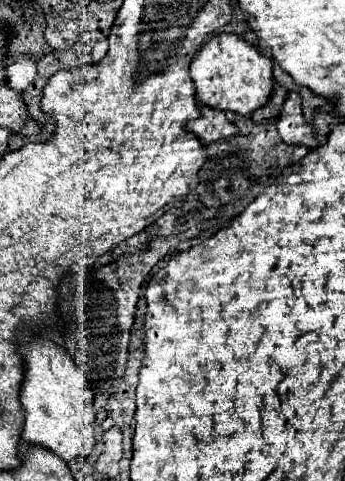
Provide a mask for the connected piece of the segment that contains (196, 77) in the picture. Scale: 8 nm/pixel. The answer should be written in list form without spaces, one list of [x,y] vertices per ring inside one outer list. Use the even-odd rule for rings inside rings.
[[[230,33],[212,37],[196,53],[190,63],[190,79],[196,87],[196,99],[200,105],[220,111],[234,111],[238,115],[250,115],[252,111],[264,107],[274,91],[272,61],[240,35]]]

